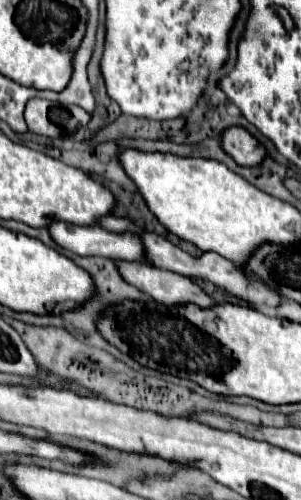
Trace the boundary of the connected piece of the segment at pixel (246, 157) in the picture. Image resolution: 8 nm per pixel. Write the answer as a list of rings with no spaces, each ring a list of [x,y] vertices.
[[[229,127],[221,133],[221,147],[227,155],[231,155],[237,165],[253,167],[261,163],[265,149],[257,143],[257,139],[243,127]]]

